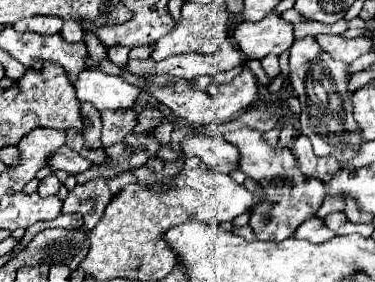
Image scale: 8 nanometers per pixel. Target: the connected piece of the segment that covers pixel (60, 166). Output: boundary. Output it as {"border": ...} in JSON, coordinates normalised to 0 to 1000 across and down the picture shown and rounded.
{"border":[[[165,518],[160,532],[149,532],[133,560],[128,560],[128,589],[149,610],[149,603],[171,603],[181,617],[213,617],[224,603],[235,603],[245,589],[245,574],[229,574],[229,560],[219,560],[208,539],[187,532],[181,518]]]}

